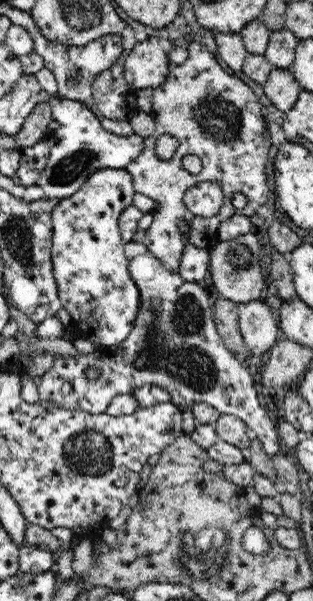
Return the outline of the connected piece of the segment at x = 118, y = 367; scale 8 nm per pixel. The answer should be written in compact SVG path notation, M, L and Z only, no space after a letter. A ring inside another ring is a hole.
M127 242L124 247L129 265L128 272L133 278L135 285L137 286L137 290L139 290L140 296L140 305L139 310L137 310L137 317L135 317L135 323L133 323L133 329L131 329L131 333L129 333L128 337L125 338L120 344L118 344L115 349L111 350L109 356L106 355L106 352L97 353L79 353L79 355L59 355L53 364L53 367L42 375L40 386L38 386L40 399L44 399L46 401L52 401L56 403L59 408L69 409L69 410L81 410L85 412L89 412L90 414L99 414L105 413L105 409L109 407L109 403L111 403L111 399L114 396L119 394L131 394L133 390L136 390L137 387L141 387L144 385L151 386L159 386L161 388L165 388L167 394L169 394L169 401L173 402L175 406L177 406L180 410L185 411L187 409L191 409L194 405L198 403L206 403L211 407L215 408L219 411L220 414L229 414L240 417L248 427L252 437L258 437L258 440L261 442L263 449L273 457L274 455L281 454L284 452L283 445L280 443L278 439L278 433L275 432L275 427L273 425L273 421L269 418L267 411L259 404L259 397L257 397L257 388L255 387L256 375L255 368L247 358L242 358L239 355L235 355L232 351L229 351L229 348L223 343L221 336L218 334L218 329L214 320L213 307L211 307L211 301L209 301L209 293L205 288L199 286L198 282L189 282L183 279L178 272L169 271L148 249L147 246L141 242ZM99 365L101 368L101 375L98 377L98 380L89 380L87 381L87 377L85 377L85 369L87 367L96 367Z

